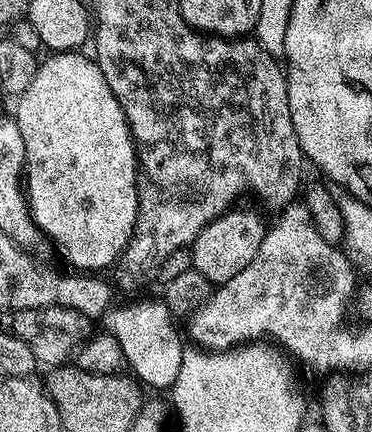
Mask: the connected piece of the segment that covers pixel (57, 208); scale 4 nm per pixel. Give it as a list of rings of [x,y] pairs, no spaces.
[[[54,52],[50,59],[39,65],[36,77],[32,84],[17,99],[18,127],[20,136],[24,136],[24,152],[26,153],[26,165],[24,167],[24,189],[26,201],[30,203],[30,216],[34,219],[34,225],[43,235],[46,234],[58,245],[58,250],[71,262],[73,269],[78,272],[106,272],[110,265],[117,263],[126,251],[130,238],[134,235],[134,229],[138,224],[138,187],[140,185],[140,167],[138,164],[138,151],[134,145],[134,137],[130,135],[130,126],[126,123],[124,112],[120,108],[118,98],[108,88],[108,80],[104,80],[104,72],[100,72],[97,61],[93,57],[85,58],[82,52]]]

